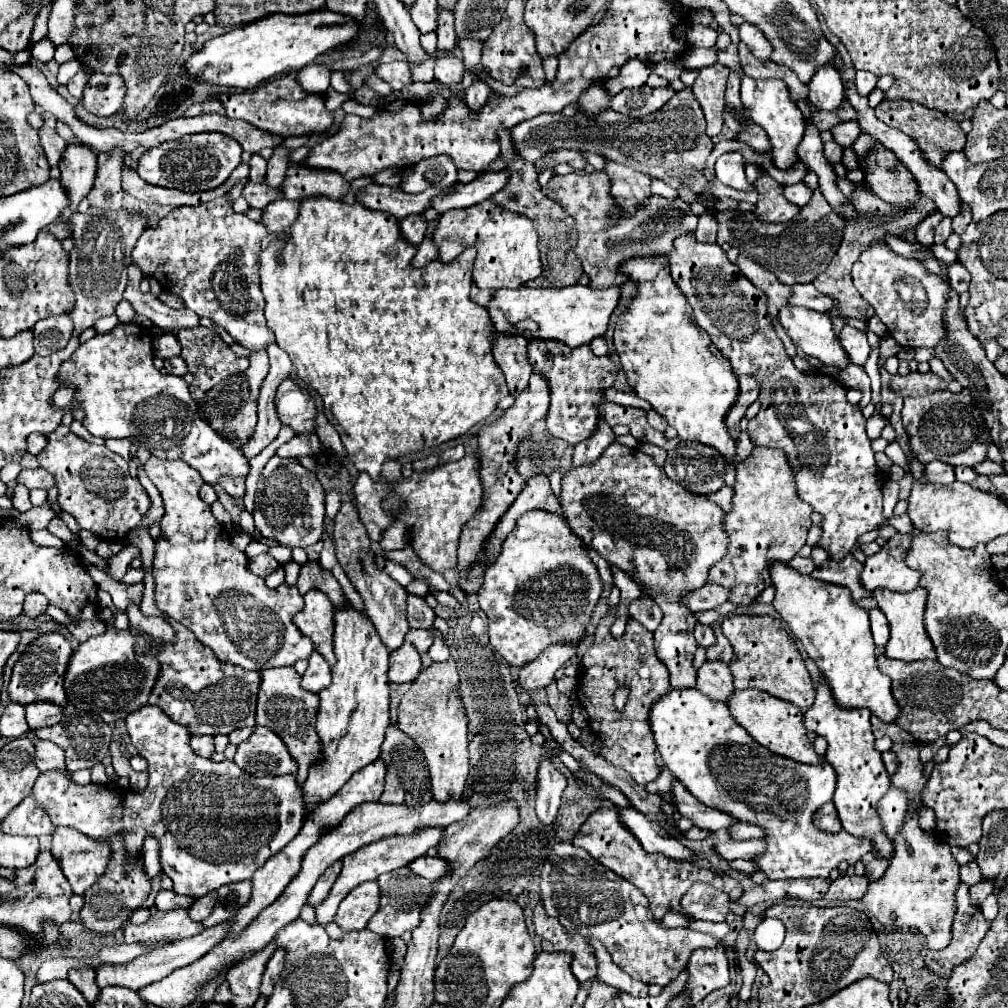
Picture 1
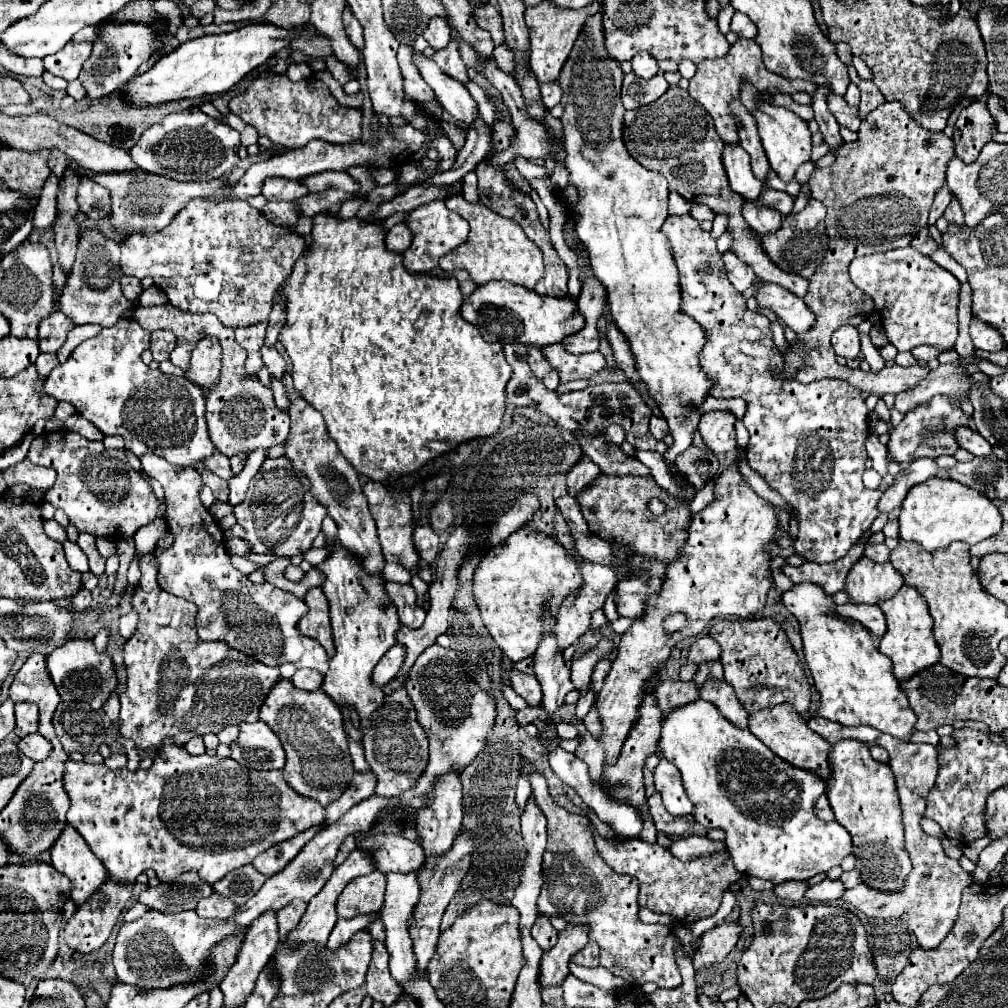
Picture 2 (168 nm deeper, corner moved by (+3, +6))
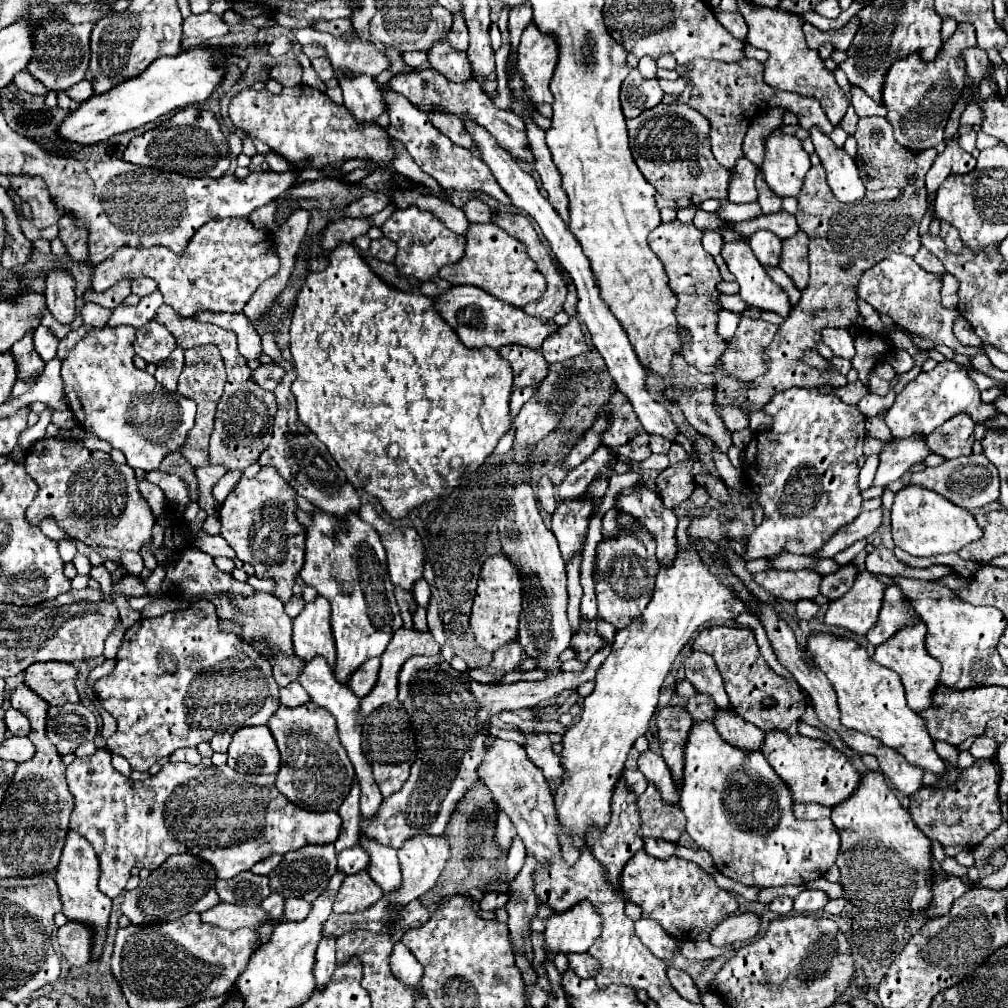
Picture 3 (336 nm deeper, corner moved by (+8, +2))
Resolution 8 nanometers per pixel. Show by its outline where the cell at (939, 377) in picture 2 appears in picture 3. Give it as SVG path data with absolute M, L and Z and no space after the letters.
M945 360L937 364L931 372L921 372L915 380L911 380L901 394L897 394L893 406L885 414L885 424L889 426L893 438L909 438L909 436L927 436L945 420L957 414L969 414L973 422L983 424L987 418L995 416L997 410L991 404L983 404L979 398L977 384L969 378L969 370L959 366L953 360Z

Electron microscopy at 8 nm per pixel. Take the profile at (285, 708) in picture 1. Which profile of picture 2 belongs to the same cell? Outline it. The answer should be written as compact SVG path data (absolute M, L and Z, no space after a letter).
M280 678L262 704L260 720L266 722L280 738L286 750L284 780L298 794L314 798L326 806L346 790L354 774L354 766L348 754L346 734L342 732L342 714L322 690L302 692L300 688L294 688L290 680Z

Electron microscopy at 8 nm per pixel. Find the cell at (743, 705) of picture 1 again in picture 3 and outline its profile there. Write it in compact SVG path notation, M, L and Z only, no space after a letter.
M767 732L761 752L777 776L781 776L781 780L789 786L793 802L817 802L827 808L835 808L857 790L861 780L861 774L853 770L847 756L823 740L811 740L801 734L789 736L785 732Z

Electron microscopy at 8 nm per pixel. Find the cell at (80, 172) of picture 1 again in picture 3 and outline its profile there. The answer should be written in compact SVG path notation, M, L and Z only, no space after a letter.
M55 270L47 276L47 310L61 324L71 324L75 320L75 282L69 272Z

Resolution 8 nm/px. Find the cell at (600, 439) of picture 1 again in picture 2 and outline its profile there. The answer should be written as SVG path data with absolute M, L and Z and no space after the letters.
M582 456L582 458L572 466L572 470L570 470L568 476L566 476L570 496L576 496L576 494L578 494L584 486L588 486L598 474L600 474L600 472L598 472L598 466L596 466L592 460L588 460L586 456Z

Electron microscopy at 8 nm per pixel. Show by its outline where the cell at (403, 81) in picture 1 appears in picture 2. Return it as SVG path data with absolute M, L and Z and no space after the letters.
M400 46L400 72L402 72L402 78L404 78L406 96L410 96L418 104L434 100L434 92L428 88L428 84L422 80L420 72L412 64L412 54L410 54L408 46L406 48Z

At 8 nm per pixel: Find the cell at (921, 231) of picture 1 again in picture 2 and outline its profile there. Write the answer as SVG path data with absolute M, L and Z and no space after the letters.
M920 228L918 230L918 234L914 236L914 240L910 242L910 246L912 248L916 248L918 252L922 252L922 254L932 254L936 248L938 248L938 244L932 240L932 236L928 234L928 228Z

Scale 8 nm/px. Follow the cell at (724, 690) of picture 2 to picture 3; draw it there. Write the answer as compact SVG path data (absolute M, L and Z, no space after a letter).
M717 708L717 720L713 724L719 736L727 744L735 744L735 748L745 748L747 752L755 752L761 750L761 744L765 742L765 734L755 724L741 720L735 712Z

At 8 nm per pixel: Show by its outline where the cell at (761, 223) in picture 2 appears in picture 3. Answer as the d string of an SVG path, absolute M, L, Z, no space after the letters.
M759 230L749 238L755 256L767 268L777 268L781 262L781 240L767 230Z

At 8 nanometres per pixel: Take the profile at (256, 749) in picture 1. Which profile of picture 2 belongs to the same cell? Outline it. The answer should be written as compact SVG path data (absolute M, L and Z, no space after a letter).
M262 720L240 724L240 736L230 748L232 758L250 770L274 770L286 764L278 736Z

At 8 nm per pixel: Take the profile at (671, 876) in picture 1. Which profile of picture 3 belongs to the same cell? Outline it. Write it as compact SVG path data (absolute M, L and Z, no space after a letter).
M643 850L637 852L621 874L623 896L641 908L643 918L651 918L677 940L695 940L709 926L717 926L721 920L737 912L737 898L719 888L713 876L703 872L695 862L671 856L669 860L657 860Z

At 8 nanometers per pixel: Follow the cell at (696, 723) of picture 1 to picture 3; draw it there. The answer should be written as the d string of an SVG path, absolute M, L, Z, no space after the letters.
M701 722L701 724L693 724L691 732L689 732L689 742L685 746L685 776L683 776L683 788L681 788L681 810L683 814L687 816L687 832L689 836L693 838L695 846L701 848L701 850L707 850L713 858L713 864L717 866L717 870L735 880L735 882L741 882L745 886L789 886L789 884L797 884L797 886L805 886L807 882L813 882L821 876L825 876L825 872L835 864L835 858L837 858L837 852L839 852L839 832L837 828L833 826L833 822L829 818L821 818L821 820L797 820L793 816L793 798L791 798L791 792L789 788L785 786L785 782L773 772L773 768L769 766L769 762L765 760L765 756L761 752L745 752L745 750L739 750L731 744L727 744L715 730L715 726L711 722Z

